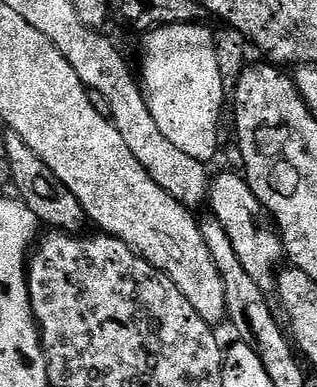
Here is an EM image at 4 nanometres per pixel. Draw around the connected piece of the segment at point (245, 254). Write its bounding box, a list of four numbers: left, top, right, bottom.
[207,172,283,283]

